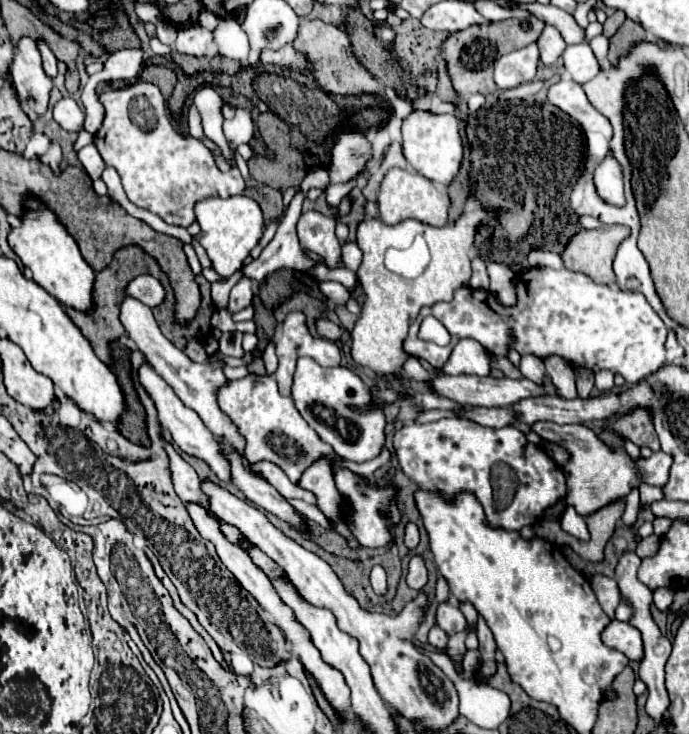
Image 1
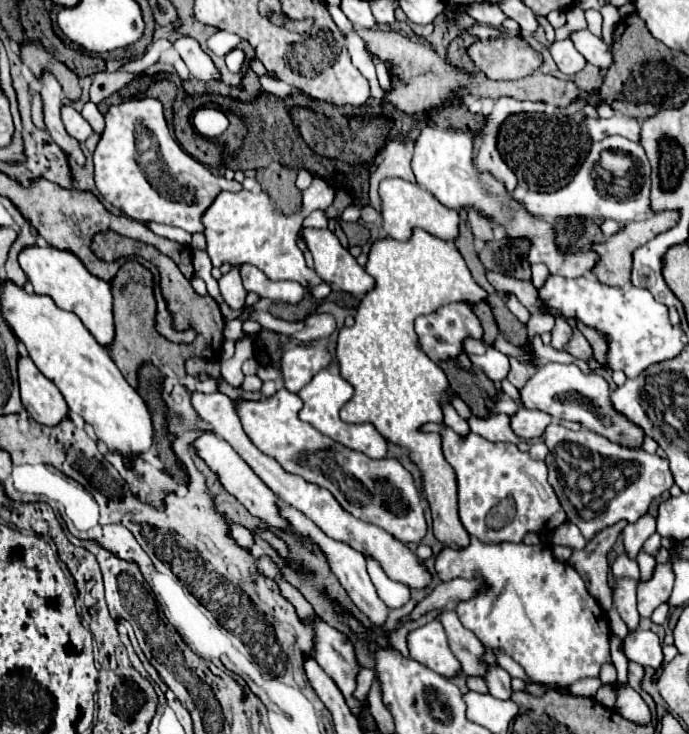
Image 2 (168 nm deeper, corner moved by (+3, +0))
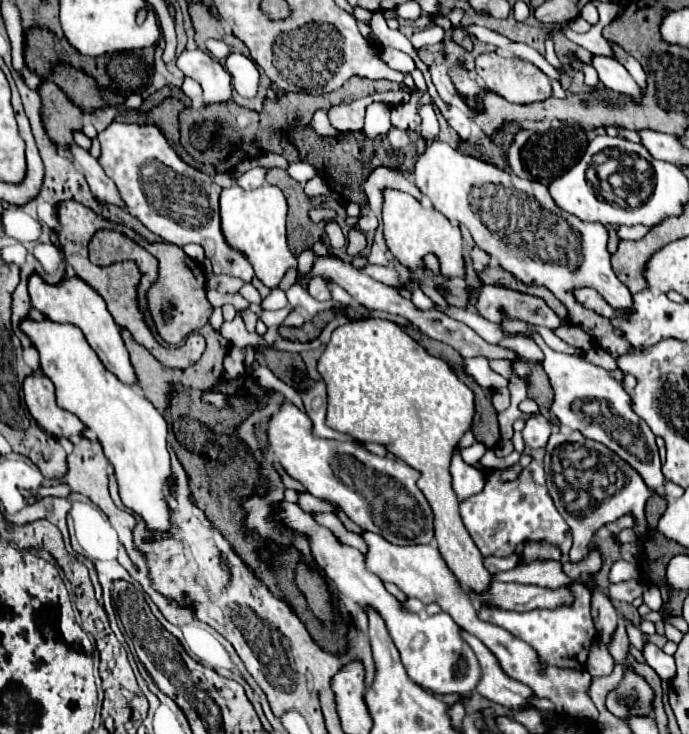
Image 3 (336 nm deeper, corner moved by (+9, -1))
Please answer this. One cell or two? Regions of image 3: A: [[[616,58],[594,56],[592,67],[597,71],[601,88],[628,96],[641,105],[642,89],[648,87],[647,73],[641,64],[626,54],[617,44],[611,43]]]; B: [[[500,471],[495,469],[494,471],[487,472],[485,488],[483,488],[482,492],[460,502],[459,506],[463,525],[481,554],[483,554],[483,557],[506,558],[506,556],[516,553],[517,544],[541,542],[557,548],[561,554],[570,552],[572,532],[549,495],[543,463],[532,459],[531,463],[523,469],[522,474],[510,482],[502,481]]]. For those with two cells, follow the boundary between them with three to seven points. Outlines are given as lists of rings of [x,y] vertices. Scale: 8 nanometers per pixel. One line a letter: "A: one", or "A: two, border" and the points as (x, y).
A: two, border (616, 58), (629, 74), (641, 89)
B: one

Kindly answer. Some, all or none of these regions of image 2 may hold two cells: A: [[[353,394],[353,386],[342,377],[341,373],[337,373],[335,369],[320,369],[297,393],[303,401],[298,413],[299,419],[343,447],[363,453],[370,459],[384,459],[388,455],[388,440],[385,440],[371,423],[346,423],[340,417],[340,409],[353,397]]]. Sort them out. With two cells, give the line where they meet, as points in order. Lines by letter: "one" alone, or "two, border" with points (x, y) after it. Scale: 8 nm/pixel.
A: one

